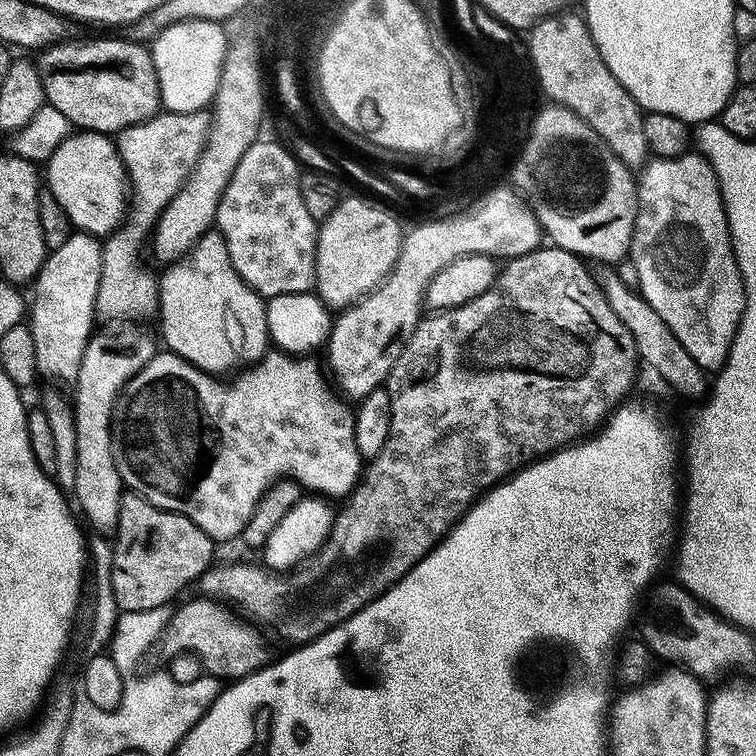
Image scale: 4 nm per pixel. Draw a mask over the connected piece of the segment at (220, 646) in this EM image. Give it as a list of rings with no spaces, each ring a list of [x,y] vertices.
[[[203,594],[198,598],[186,601],[180,609],[177,607],[173,611],[163,634],[154,645],[154,656],[161,662],[167,662],[183,652],[193,652],[200,659],[207,675],[223,678],[228,682],[249,676],[269,663],[268,648],[260,637],[261,631],[254,624],[241,618],[219,600]]]

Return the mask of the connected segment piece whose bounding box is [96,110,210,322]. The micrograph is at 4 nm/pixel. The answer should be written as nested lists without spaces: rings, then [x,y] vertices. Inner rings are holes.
[[[157,111],[148,120],[138,122],[134,126],[126,126],[121,132],[115,133],[116,152],[124,164],[124,171],[130,185],[130,211],[126,219],[115,232],[103,241],[104,261],[102,262],[102,278],[96,295],[96,314],[104,322],[144,322],[147,316],[155,317],[158,312],[160,294],[158,280],[146,269],[140,268],[140,243],[149,239],[150,233],[156,227],[156,220],[166,210],[170,198],[178,194],[181,186],[188,181],[192,167],[198,162],[199,155],[204,150],[210,116],[203,112],[169,112]]]

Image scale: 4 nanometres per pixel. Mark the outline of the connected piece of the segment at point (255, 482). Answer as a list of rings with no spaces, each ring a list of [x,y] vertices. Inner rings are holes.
[[[167,350],[157,351],[156,355],[153,356],[152,361],[146,366],[142,366],[142,370],[138,374],[134,374],[134,378],[130,378],[130,382],[123,388],[122,391],[120,391],[120,396],[116,399],[116,405],[112,410],[112,429],[110,430],[110,438],[112,439],[112,449],[114,450],[114,462],[118,466],[118,474],[122,477],[122,479],[124,479],[125,489],[137,492],[142,498],[146,498],[154,506],[165,508],[171,512],[177,512],[183,516],[189,516],[192,521],[194,521],[194,523],[197,524],[198,527],[200,527],[202,531],[213,540],[213,542],[220,542],[220,540],[232,540],[235,536],[237,539],[237,537],[243,533],[246,522],[250,522],[250,514],[254,514],[254,506],[258,506],[260,495],[264,493],[264,491],[268,489],[271,484],[275,484],[276,481],[281,478],[292,480],[295,484],[299,484],[301,489],[308,491],[309,488],[309,490],[312,491],[309,493],[315,494],[320,498],[333,498],[332,496],[340,496],[339,498],[347,497],[348,493],[356,487],[362,475],[362,457],[360,455],[360,451],[358,450],[358,446],[356,445],[356,435],[354,434],[356,418],[353,409],[351,407],[349,409],[347,408],[347,406],[349,407],[347,403],[344,403],[345,405],[335,404],[335,402],[328,397],[328,392],[324,389],[324,376],[326,380],[325,369],[322,367],[322,364],[322,369],[320,369],[319,362],[316,360],[311,360],[312,358],[313,357],[308,354],[289,354],[279,350],[268,350],[263,356],[260,357],[259,360],[256,361],[255,364],[245,367],[243,370],[237,371],[235,375],[231,377],[233,380],[230,381],[229,384],[223,384],[223,382],[220,381],[223,379],[217,378],[215,375],[202,372],[192,364],[187,364],[181,356],[175,356],[173,352]]]

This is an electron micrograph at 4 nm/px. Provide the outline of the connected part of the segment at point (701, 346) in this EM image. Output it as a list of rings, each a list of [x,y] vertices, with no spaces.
[[[683,154],[676,157],[666,157],[664,159],[652,158],[639,169],[637,190],[637,216],[633,226],[632,246],[630,251],[630,263],[634,270],[638,270],[638,291],[644,297],[644,301],[650,306],[654,306],[658,318],[670,326],[674,338],[686,346],[686,354],[698,362],[698,366],[703,368],[705,373],[719,373],[722,365],[728,361],[728,351],[736,337],[736,331],[740,329],[740,319],[746,306],[746,294],[744,293],[744,279],[738,270],[736,255],[732,249],[732,236],[728,233],[728,219],[726,218],[724,203],[721,200],[720,184],[717,182],[716,172],[708,165],[708,161],[699,154]]]

